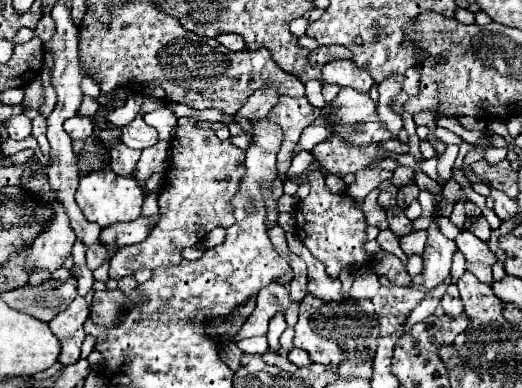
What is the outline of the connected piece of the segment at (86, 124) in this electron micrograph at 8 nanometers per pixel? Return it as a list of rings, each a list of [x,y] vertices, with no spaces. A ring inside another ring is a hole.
[[[72,117],[64,125],[66,133],[72,137],[72,141],[84,141],[92,133],[92,119],[90,117]]]

